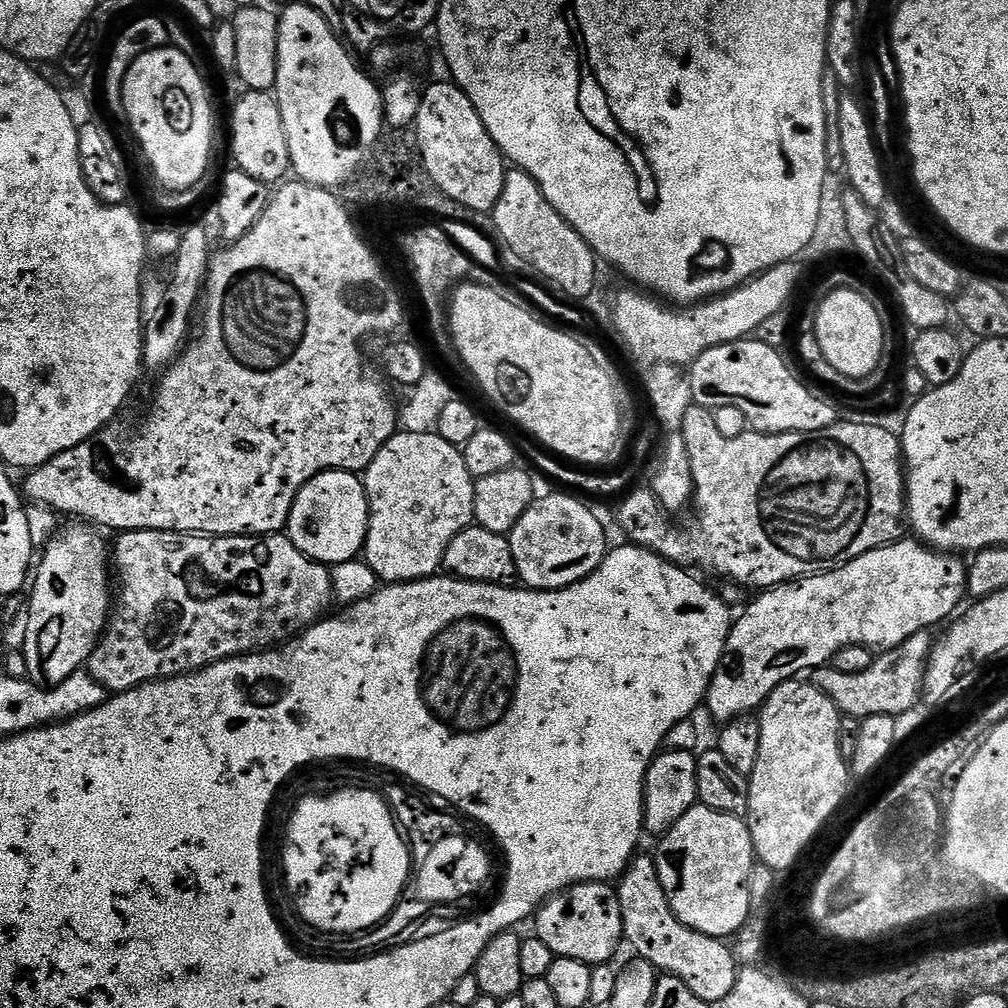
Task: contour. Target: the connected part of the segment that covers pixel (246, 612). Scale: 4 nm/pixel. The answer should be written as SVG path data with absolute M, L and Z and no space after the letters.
M122 532L115 537L116 540L116 572L120 575L120 593L115 593L114 607L111 609L110 615L106 621L106 627L96 645L92 650L91 656L88 657L86 665L87 671L96 679L109 693L125 692L131 688L137 688L139 684L149 684L152 680L159 680L170 676L184 676L187 672L196 672L199 668L204 668L207 664L213 664L218 660L227 660L229 656L247 656L249 652L258 652L267 650L273 646L279 645L281 642L287 642L293 636L309 628L315 624L317 620L325 615L324 612L328 608L328 603L333 603L334 597L332 592L332 574L325 565L319 564L318 561L312 560L306 554L302 554L302 550L298 550L294 546L294 542L288 539L284 534L265 534L263 536L201 536L190 532Z

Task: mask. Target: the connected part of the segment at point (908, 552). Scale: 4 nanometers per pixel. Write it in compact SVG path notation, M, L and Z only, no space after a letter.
M901 538L893 543L884 545L883 548L870 550L866 554L848 561L847 564L840 565L839 568L831 568L829 572L818 572L810 576L801 576L798 580L789 580L787 584L778 584L775 588L761 591L757 595L760 597L741 616L737 615L735 617L732 625L732 633L728 635L728 641L724 647L724 657L720 660L720 668L717 670L716 676L712 679L708 687L706 708L708 704L709 714L714 719L720 720L719 722L737 720L739 716L755 713L763 705L764 701L767 700L768 695L776 687L784 683L785 680L790 680L799 677L801 674L811 673L817 668L825 667L831 661L832 657L838 654L838 650L842 650L846 646L858 646L861 644L863 648L873 650L897 648L902 642L906 642L912 636L924 634L927 628L932 628L935 624L940 623L940 625L943 625L953 615L951 612L959 606L960 599L965 599L966 589L968 587L968 569L965 561L960 561L963 559L959 555L941 552L921 542L919 539L911 539Z

